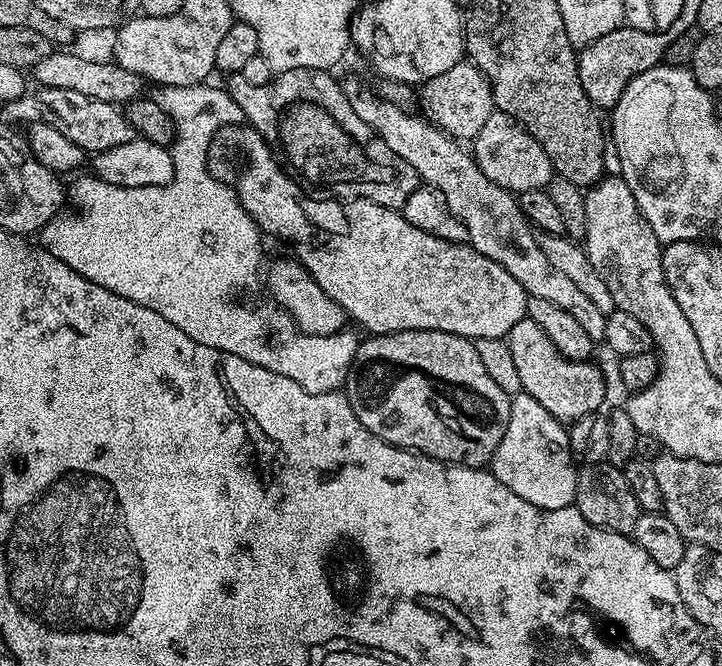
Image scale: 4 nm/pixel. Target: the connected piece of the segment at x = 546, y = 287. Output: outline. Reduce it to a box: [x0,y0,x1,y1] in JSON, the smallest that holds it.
[343,79,607,342]

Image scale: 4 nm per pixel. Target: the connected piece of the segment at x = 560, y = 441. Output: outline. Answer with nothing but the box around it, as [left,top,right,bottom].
[490,391,578,510]

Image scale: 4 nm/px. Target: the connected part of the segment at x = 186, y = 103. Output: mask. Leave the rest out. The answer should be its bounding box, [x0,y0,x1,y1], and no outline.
[38,82,361,392]

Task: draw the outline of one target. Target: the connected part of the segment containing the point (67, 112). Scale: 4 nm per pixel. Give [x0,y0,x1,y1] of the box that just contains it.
[39,87,134,153]

